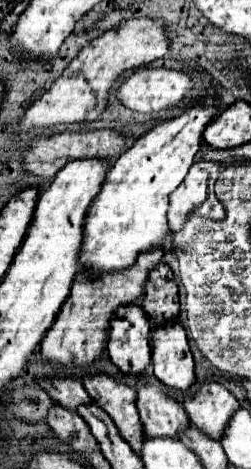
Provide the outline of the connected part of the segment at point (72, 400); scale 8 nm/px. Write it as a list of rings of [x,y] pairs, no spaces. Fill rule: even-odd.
[[[54,379],[52,387],[48,389],[48,395],[54,403],[58,403],[64,409],[78,411],[80,405],[90,405],[92,399],[84,391],[82,383],[76,379]]]

